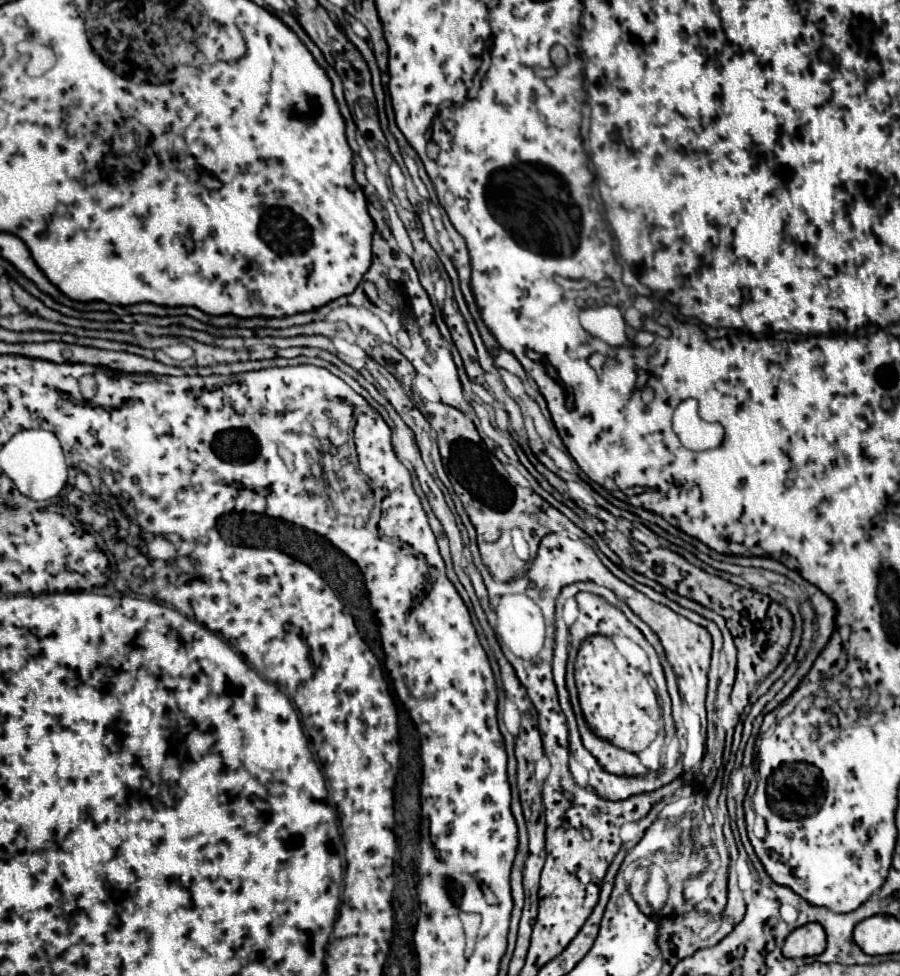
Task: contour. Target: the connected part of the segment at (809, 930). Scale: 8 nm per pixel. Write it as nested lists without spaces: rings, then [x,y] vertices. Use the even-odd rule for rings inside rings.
[[[811,922],[805,926],[795,928],[787,938],[783,946],[783,954],[787,958],[805,958],[805,956],[817,956],[825,950],[825,930],[821,924]]]

